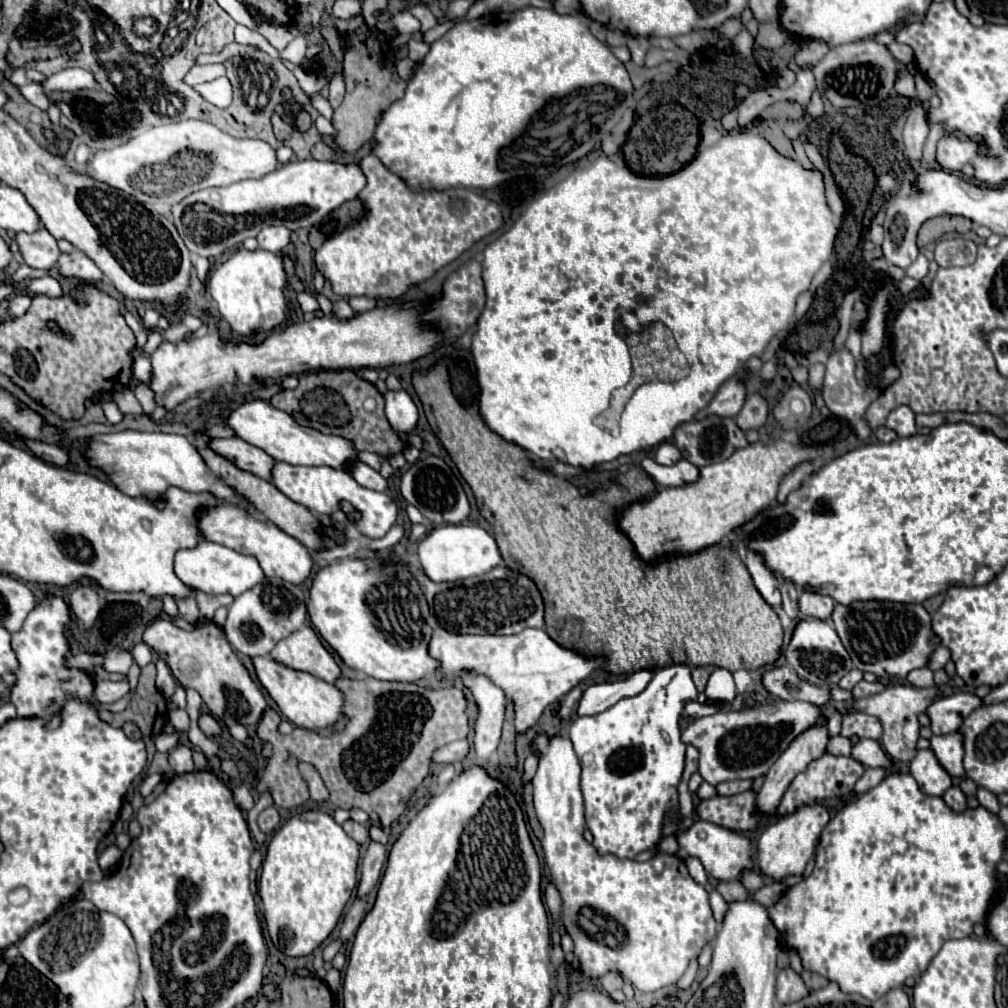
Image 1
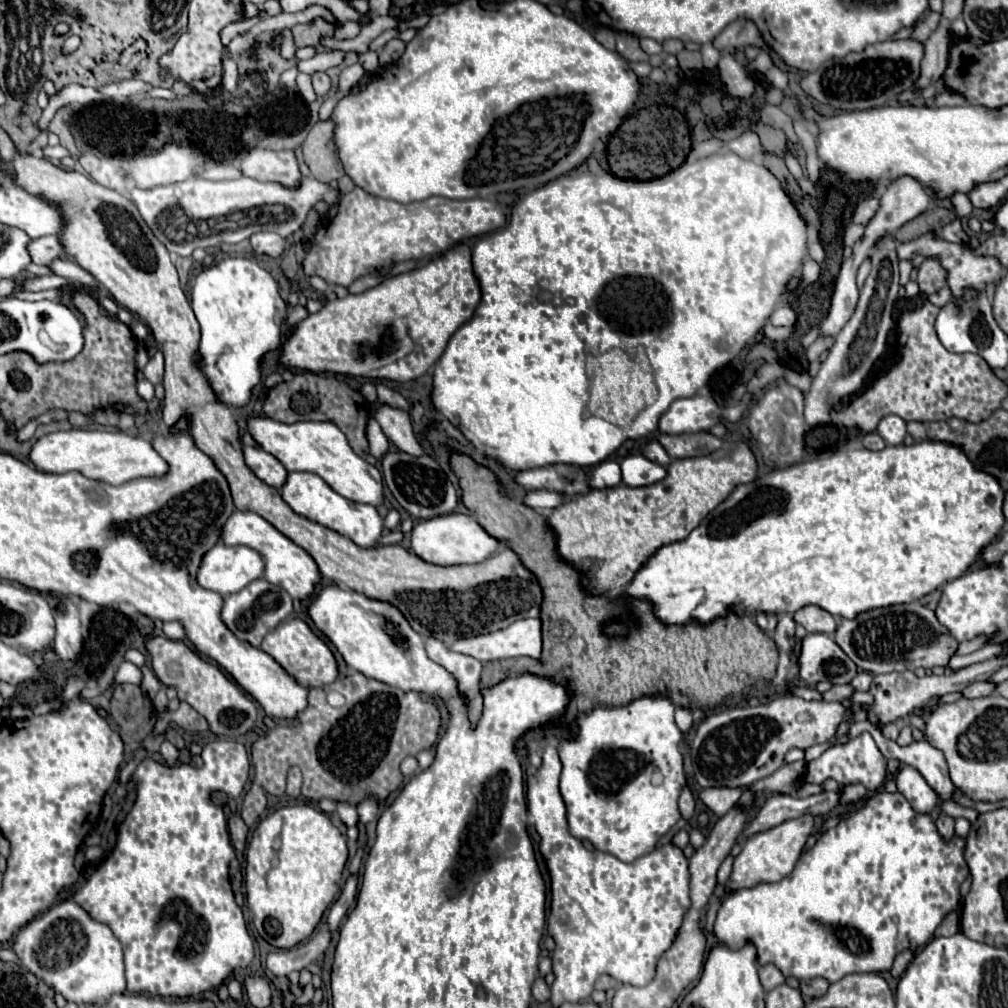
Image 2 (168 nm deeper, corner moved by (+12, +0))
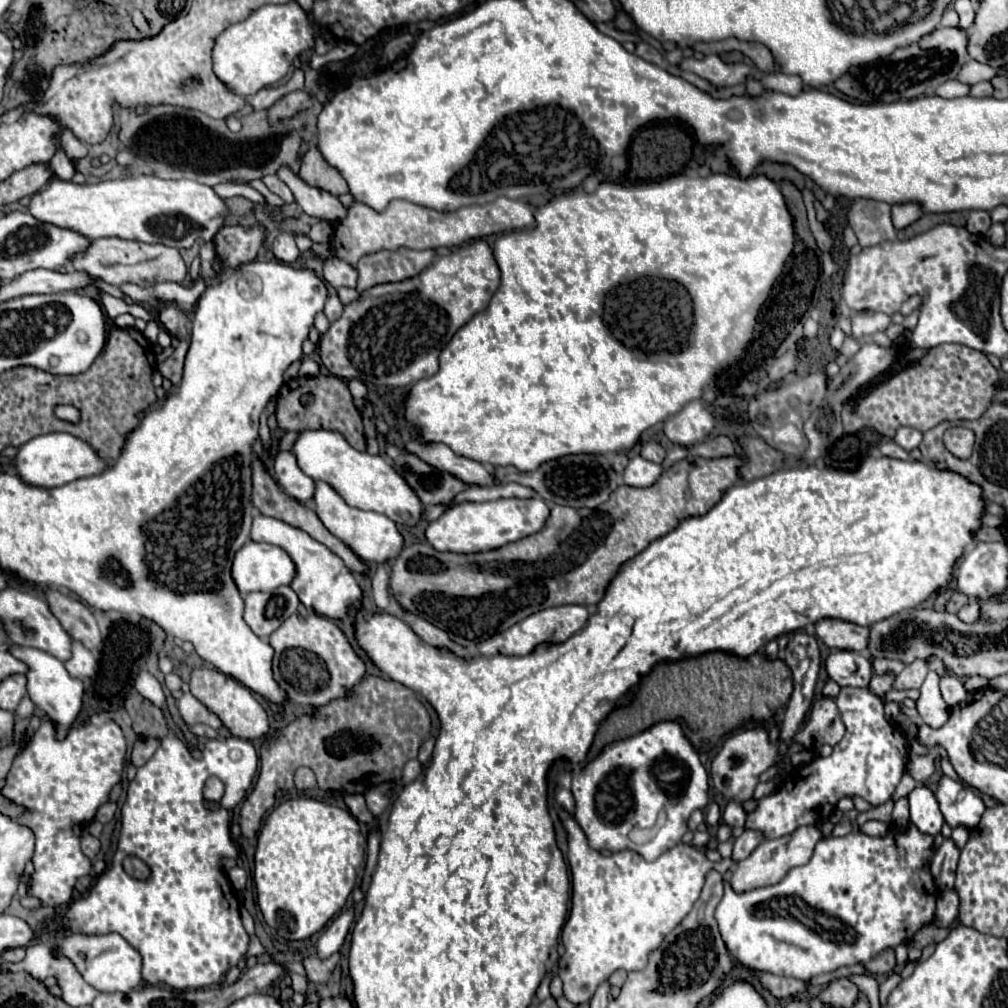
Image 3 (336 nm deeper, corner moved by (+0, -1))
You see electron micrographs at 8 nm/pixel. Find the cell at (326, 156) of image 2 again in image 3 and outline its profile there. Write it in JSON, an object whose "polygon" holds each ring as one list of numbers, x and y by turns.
{"polygon":[[308,149,304,153,302,167,300,167,298,173,310,185,320,187,320,189,326,189,332,195,340,195,340,193,346,193,348,191,346,179,334,167,328,165,328,161,320,153,320,149]]}

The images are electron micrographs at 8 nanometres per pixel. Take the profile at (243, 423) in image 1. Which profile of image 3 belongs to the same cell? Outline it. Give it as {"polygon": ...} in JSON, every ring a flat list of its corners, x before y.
{"polygon":[[328,429,300,431,298,439,294,441,292,453,298,459,298,467,308,477,332,485,348,505,378,511,396,523,416,525,420,521,422,503,418,503,418,497,414,495,414,491,410,491,410,487,406,487,406,481,394,471,394,467,382,457,356,451,340,431]]}

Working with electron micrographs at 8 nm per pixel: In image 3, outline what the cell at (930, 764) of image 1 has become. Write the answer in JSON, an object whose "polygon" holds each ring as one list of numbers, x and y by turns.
{"polygon":[[916,785,910,795,910,821,922,831,930,835,938,835,944,823,944,815,940,811,936,793,928,785]]}

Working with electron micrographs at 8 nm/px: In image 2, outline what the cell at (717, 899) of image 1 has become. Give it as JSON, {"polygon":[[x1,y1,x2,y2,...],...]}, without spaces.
{"polygon":[[880,790,880,792,872,794,870,798,866,798,864,804,850,808,848,816,842,818,836,828,822,834,822,838,800,856,796,868,786,878,782,878,780,882,762,882,762,884,756,884,752,888,732,892,722,902,722,906,716,914,714,934,724,946,730,946,730,950,740,950,748,942,754,944,756,946,756,962,758,964,774,964,786,978,792,976,792,978,798,978,798,980,800,978,810,980,810,978,822,976,828,982,838,982,846,974,854,974,854,972,884,972,884,970,892,968,894,956,898,952,918,950,918,948,926,946,926,942,932,938,932,934,938,928,938,924,942,922,942,918,948,912,958,910,958,904,960,904,958,888,966,880,966,876,968,876,968,866,964,862,964,840,954,836,950,842,944,842,928,814,916,814,910,808,908,800,900,792,888,794,888,792]]}

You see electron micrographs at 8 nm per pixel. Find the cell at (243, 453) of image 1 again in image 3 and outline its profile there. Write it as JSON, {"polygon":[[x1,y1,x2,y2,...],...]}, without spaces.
{"polygon":[[280,451,274,457,274,477,298,501,310,501,314,495,314,481,300,471,292,451]]}

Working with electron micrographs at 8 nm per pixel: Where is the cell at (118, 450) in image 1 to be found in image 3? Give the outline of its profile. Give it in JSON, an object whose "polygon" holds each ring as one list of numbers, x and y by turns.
{"polygon":[[48,433,34,437,28,443,24,443,20,447,20,453,16,455,18,475,22,475,26,483,38,487,60,487,80,477,100,475,106,469,108,469,108,461,104,461,92,445,70,433]]}

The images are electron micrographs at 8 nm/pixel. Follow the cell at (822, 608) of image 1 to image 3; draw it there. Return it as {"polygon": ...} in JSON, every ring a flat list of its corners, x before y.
{"polygon":[[820,619,816,625,816,635,834,649,866,651,868,627,860,627,842,619]]}

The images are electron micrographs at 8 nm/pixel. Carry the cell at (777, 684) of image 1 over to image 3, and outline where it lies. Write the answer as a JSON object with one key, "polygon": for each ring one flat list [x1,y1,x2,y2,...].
{"polygon":[[874,675,874,677,870,679,870,685,868,685,868,689,870,689,870,693,874,693,874,695,882,697,886,691,890,691,890,687,892,687,892,681,894,681,894,675,884,675,884,677,880,677,880,675]]}

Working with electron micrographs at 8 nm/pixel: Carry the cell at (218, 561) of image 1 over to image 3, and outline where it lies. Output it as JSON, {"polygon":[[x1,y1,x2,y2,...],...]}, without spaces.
{"polygon":[[244,543,232,561,232,579,242,595,250,591,272,591,280,585,290,585,290,579,294,577,294,563,288,557,288,553,276,545,270,543]]}

